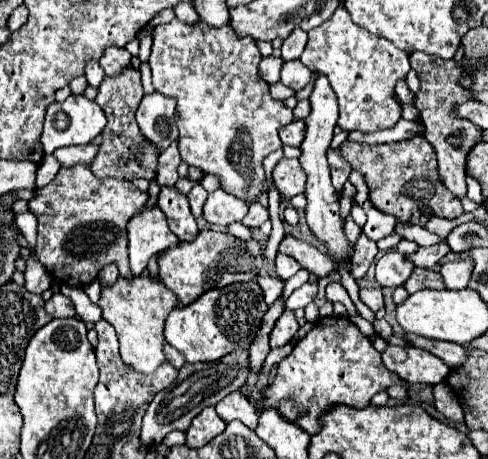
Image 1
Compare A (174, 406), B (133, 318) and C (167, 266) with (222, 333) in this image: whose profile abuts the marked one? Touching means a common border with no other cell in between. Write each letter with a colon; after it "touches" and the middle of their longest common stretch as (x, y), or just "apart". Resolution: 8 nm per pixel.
A: touches (217, 359)
B: touches (165, 320)
C: touches (216, 288)

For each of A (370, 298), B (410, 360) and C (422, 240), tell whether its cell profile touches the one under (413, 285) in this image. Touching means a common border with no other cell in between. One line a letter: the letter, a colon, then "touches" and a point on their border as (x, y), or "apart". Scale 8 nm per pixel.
A: apart
B: apart
C: apart

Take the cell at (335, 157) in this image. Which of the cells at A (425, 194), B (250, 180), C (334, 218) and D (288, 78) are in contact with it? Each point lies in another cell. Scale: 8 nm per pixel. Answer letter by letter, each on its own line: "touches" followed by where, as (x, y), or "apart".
A: touches (345, 159)
B: apart
C: touches (329, 172)
D: apart

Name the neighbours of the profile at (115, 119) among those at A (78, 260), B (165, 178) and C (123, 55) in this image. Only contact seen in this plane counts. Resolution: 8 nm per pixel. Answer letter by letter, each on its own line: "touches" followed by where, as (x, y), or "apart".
A: touches (107, 177)
B: touches (157, 164)
C: touches (118, 72)

